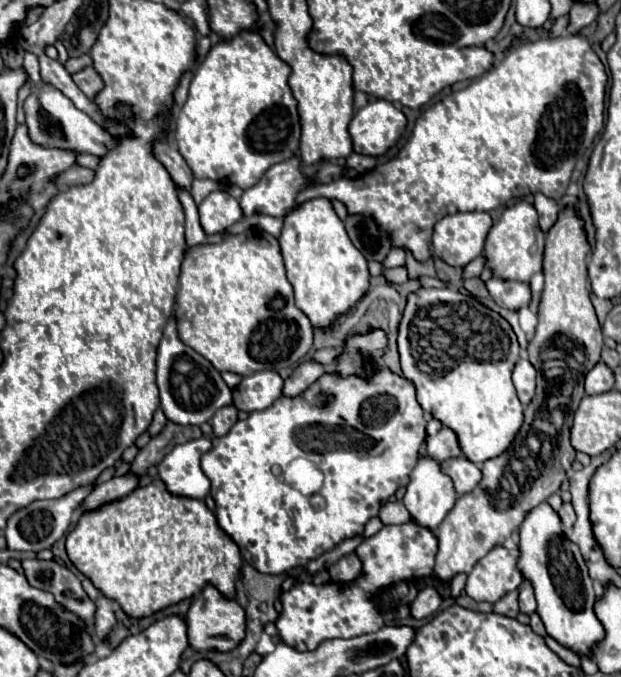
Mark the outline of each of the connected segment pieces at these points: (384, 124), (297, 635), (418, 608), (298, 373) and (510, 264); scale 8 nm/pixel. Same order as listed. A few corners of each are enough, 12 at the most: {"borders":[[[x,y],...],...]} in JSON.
{"borders":[[[388,100],[368,102],[348,124],[354,152],[386,154],[406,116]],[[414,522],[356,548],[362,576],[282,594],[282,640],[312,650],[384,626],[376,592],[432,574],[438,540]],[[432,586],[420,590],[410,616],[416,620],[432,616],[442,604]],[[314,360],[302,362],[286,380],[284,396],[298,396],[324,374]],[[508,206],[484,244],[502,280],[528,282],[542,270],[538,212]]]}

